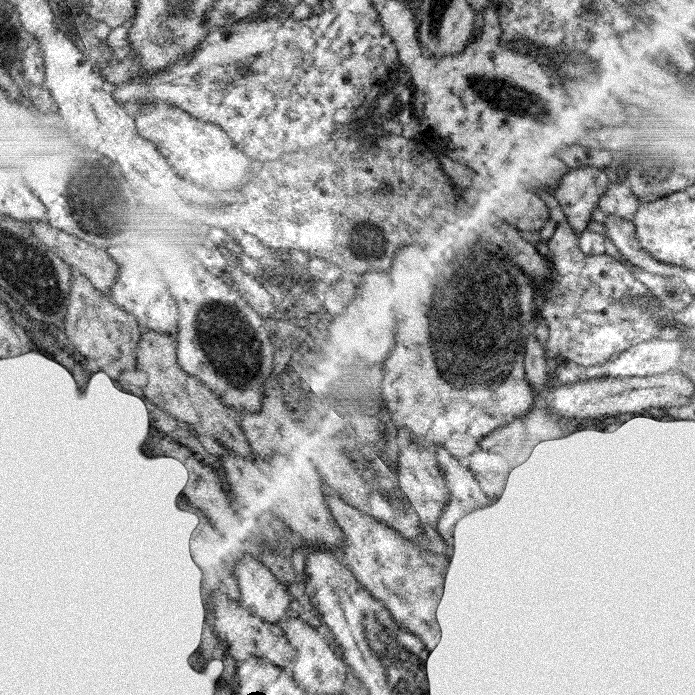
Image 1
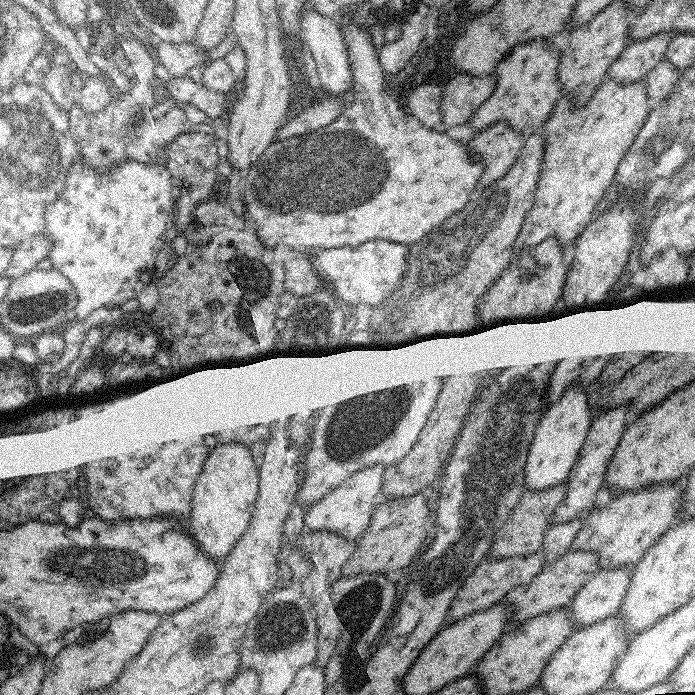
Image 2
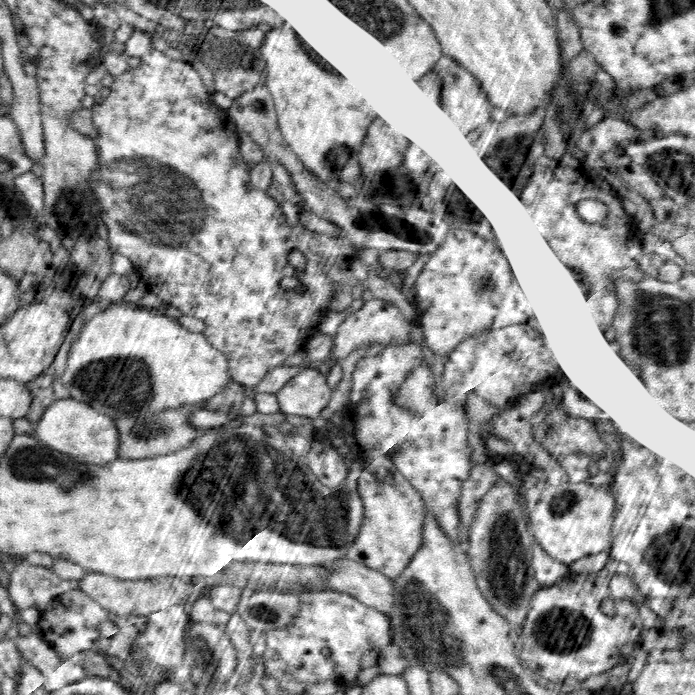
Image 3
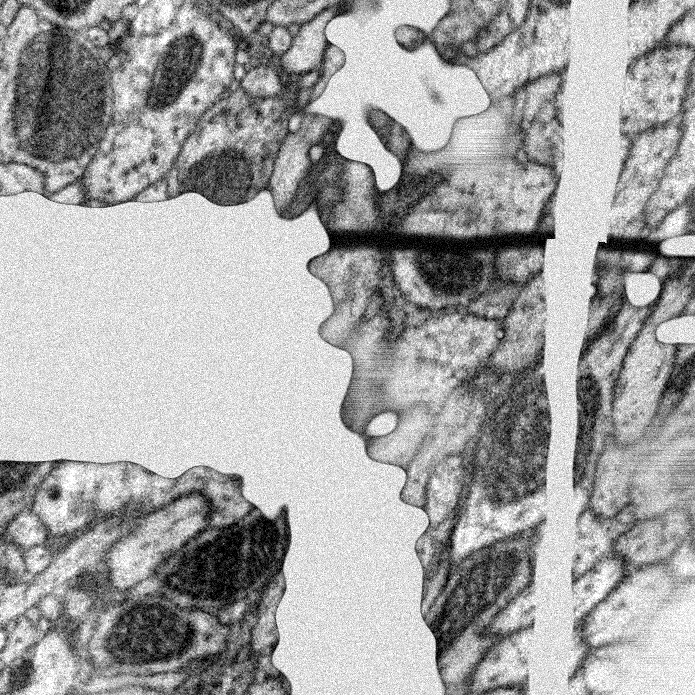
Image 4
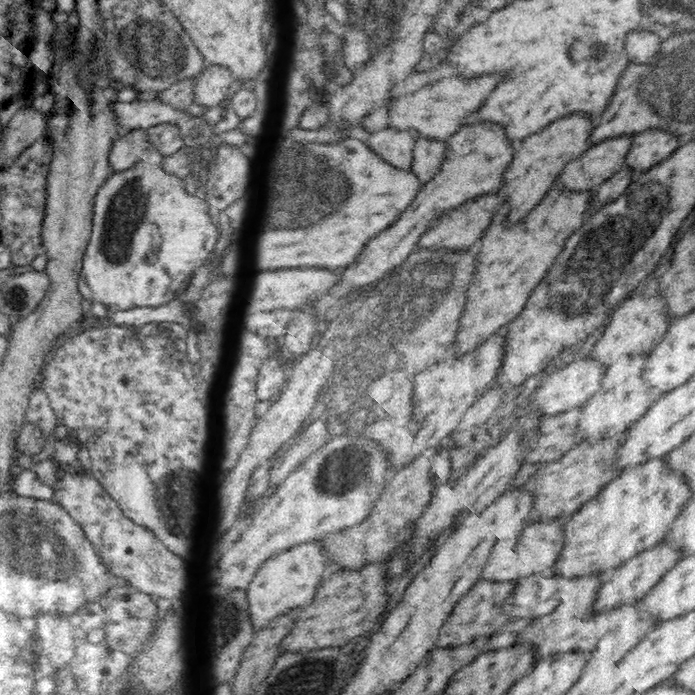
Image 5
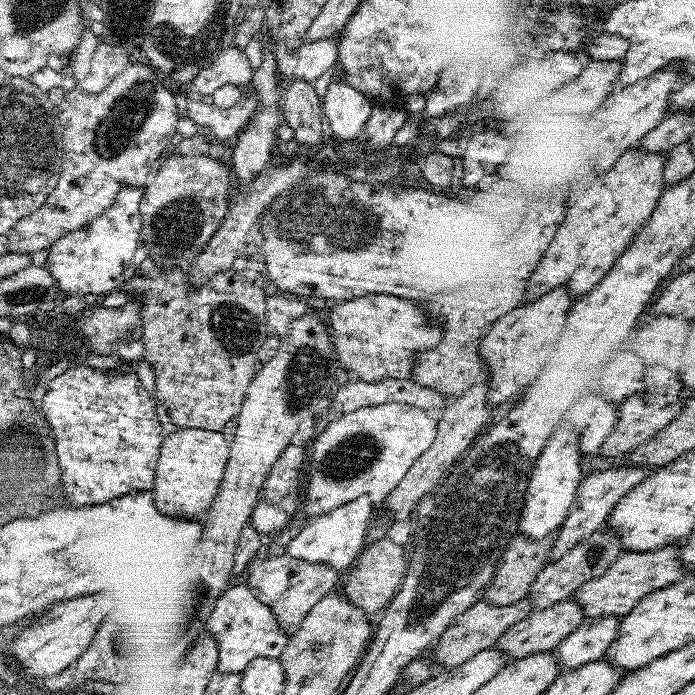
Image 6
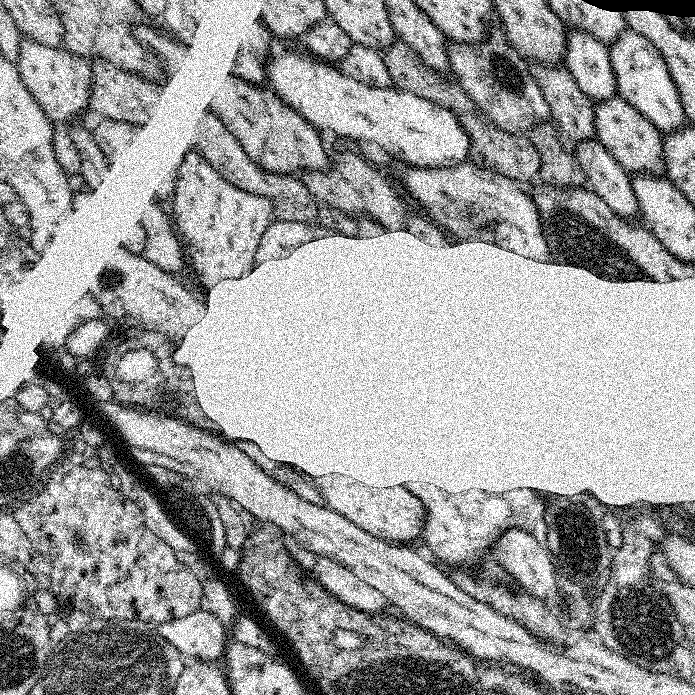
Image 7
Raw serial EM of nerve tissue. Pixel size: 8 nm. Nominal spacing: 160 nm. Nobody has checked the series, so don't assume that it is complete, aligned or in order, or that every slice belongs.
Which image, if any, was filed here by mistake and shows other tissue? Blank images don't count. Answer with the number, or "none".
3

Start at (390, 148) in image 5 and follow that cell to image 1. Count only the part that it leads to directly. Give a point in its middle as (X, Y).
(507, 441)

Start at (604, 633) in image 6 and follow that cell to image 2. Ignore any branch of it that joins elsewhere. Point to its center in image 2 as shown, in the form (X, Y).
(604, 596)

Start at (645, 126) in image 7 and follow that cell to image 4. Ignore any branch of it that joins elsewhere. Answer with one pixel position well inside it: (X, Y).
(624, 615)

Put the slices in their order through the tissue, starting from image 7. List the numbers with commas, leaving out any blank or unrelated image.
7, 4, 6, 2, 1, 5

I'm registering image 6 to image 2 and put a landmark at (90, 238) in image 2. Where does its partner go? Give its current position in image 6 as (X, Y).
(66, 235)

